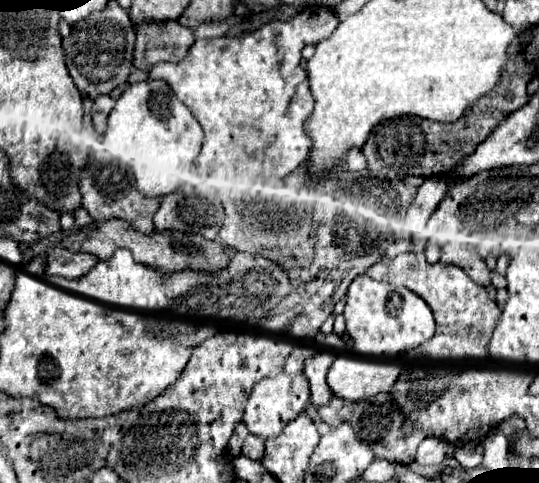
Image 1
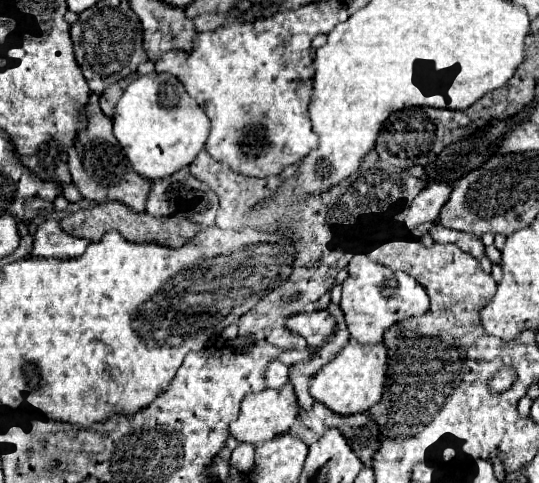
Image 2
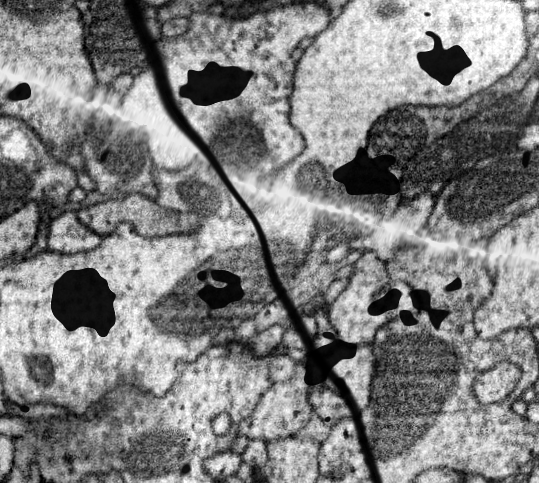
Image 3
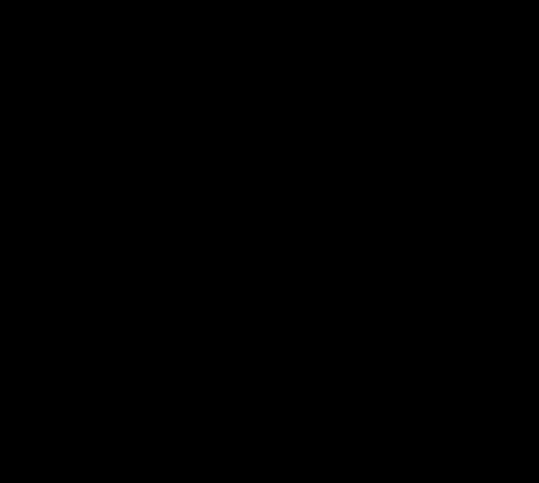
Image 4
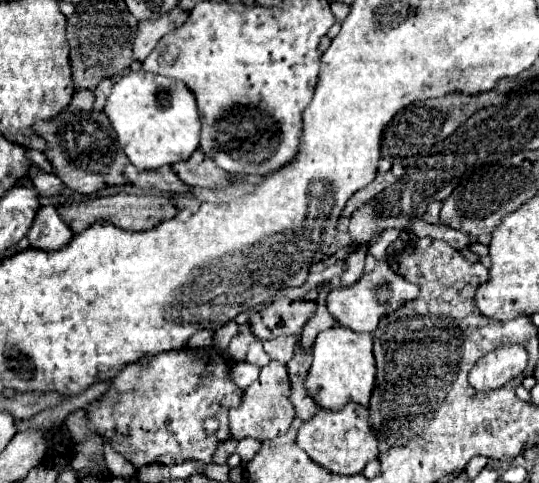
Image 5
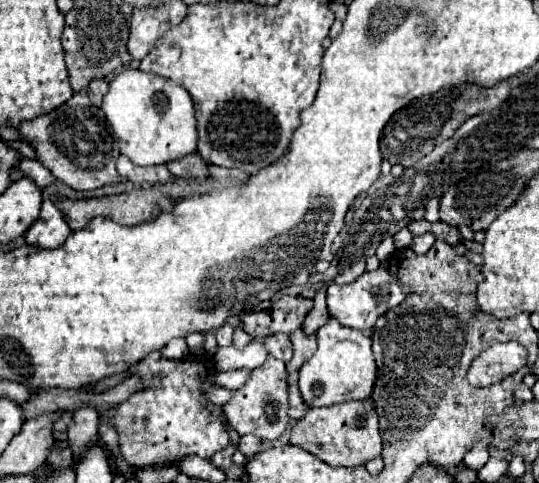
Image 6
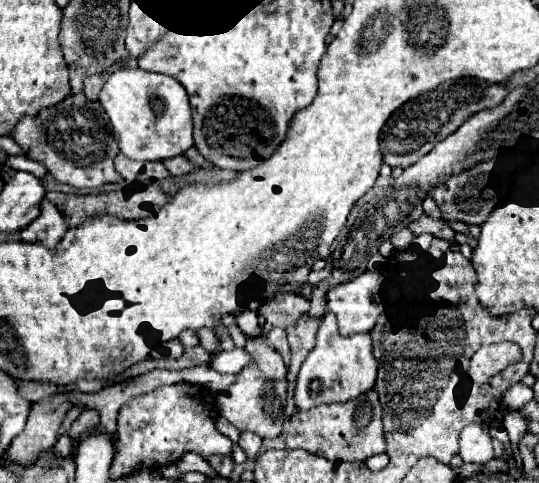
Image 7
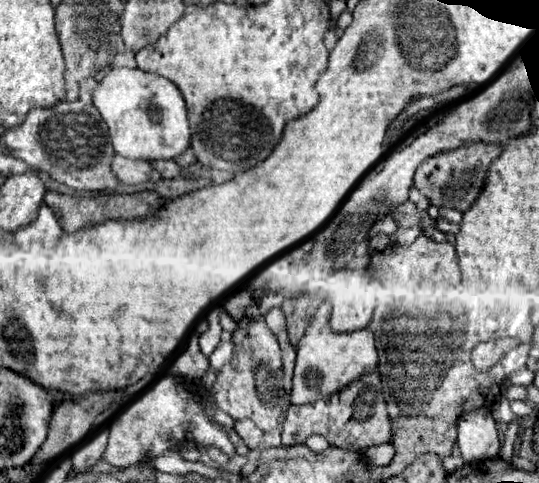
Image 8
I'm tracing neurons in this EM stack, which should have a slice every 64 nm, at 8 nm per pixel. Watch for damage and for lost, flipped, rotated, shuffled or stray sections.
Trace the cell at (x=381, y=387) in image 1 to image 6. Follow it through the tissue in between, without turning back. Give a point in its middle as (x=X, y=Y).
(x=343, y=369)

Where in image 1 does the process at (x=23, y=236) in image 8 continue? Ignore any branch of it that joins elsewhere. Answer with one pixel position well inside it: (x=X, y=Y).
(x=72, y=265)

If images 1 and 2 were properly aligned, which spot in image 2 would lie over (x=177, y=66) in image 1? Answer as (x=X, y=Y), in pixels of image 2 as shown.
(x=187, y=59)

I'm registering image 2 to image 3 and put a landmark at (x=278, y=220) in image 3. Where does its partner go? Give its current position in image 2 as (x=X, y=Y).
(x=279, y=217)

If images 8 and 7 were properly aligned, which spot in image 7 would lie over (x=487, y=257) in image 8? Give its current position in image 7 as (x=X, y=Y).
(x=499, y=262)

